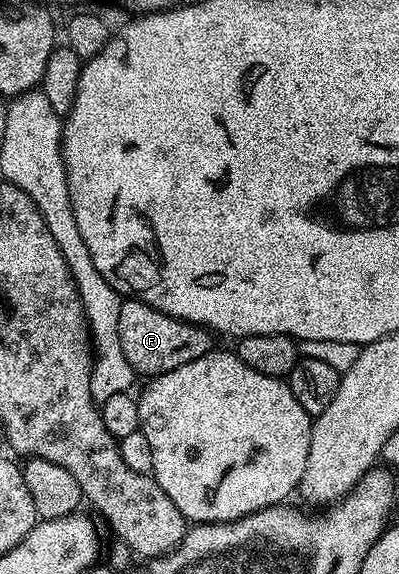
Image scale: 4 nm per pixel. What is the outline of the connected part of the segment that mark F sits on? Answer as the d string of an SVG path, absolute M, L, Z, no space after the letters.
M127 297L123 301L118 331L120 348L124 356L128 356L128 364L132 364L139 375L146 374L145 376L172 372L172 368L180 368L180 364L200 360L200 356L216 346L215 335L207 327L173 318L138 298Z

